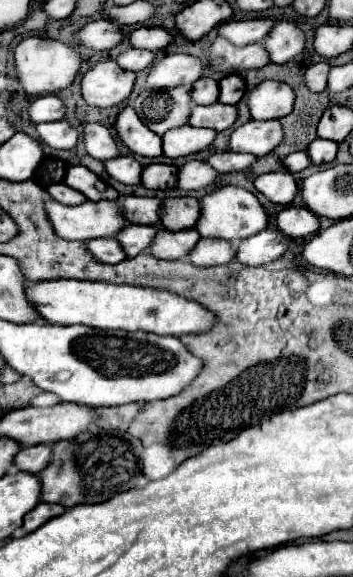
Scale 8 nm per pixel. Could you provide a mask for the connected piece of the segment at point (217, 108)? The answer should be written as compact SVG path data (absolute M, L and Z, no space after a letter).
M222 102L210 104L210 106L194 106L190 126L198 128L214 128L216 132L228 130L238 118L238 108L228 106Z

